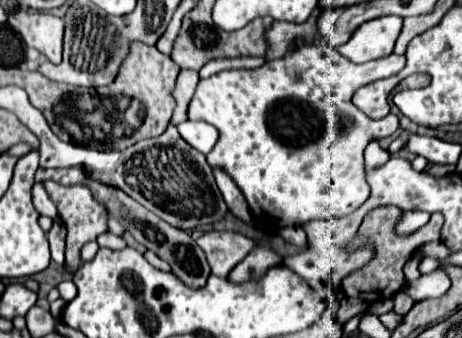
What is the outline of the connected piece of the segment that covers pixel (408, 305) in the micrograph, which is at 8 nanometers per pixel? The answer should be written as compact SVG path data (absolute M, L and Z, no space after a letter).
M396 293L393 297L393 301L394 311L396 311L398 315L406 315L406 313L412 309L412 305L414 305L414 299L408 297L406 293Z

